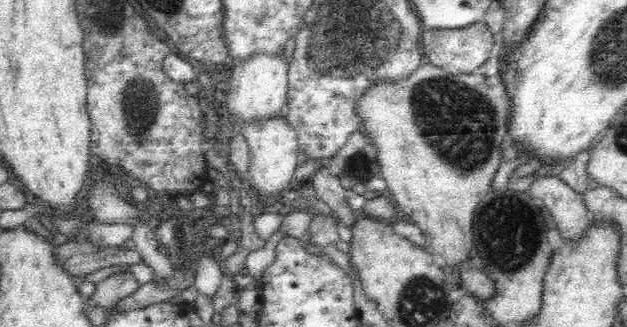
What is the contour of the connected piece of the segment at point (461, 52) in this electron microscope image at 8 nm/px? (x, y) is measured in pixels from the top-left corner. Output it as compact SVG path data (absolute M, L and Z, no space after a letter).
M484 21L457 29L424 29L421 39L429 63L447 68L451 74L469 74L478 71L496 49L494 34Z

